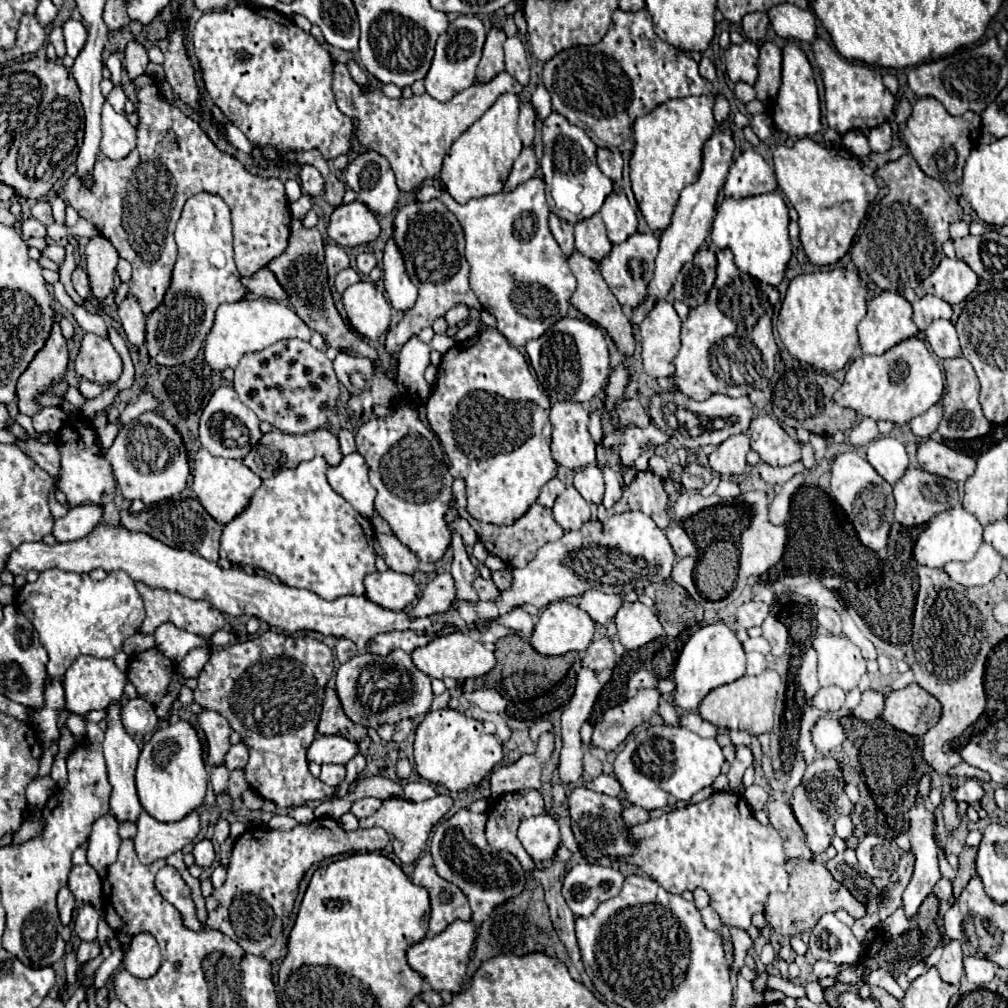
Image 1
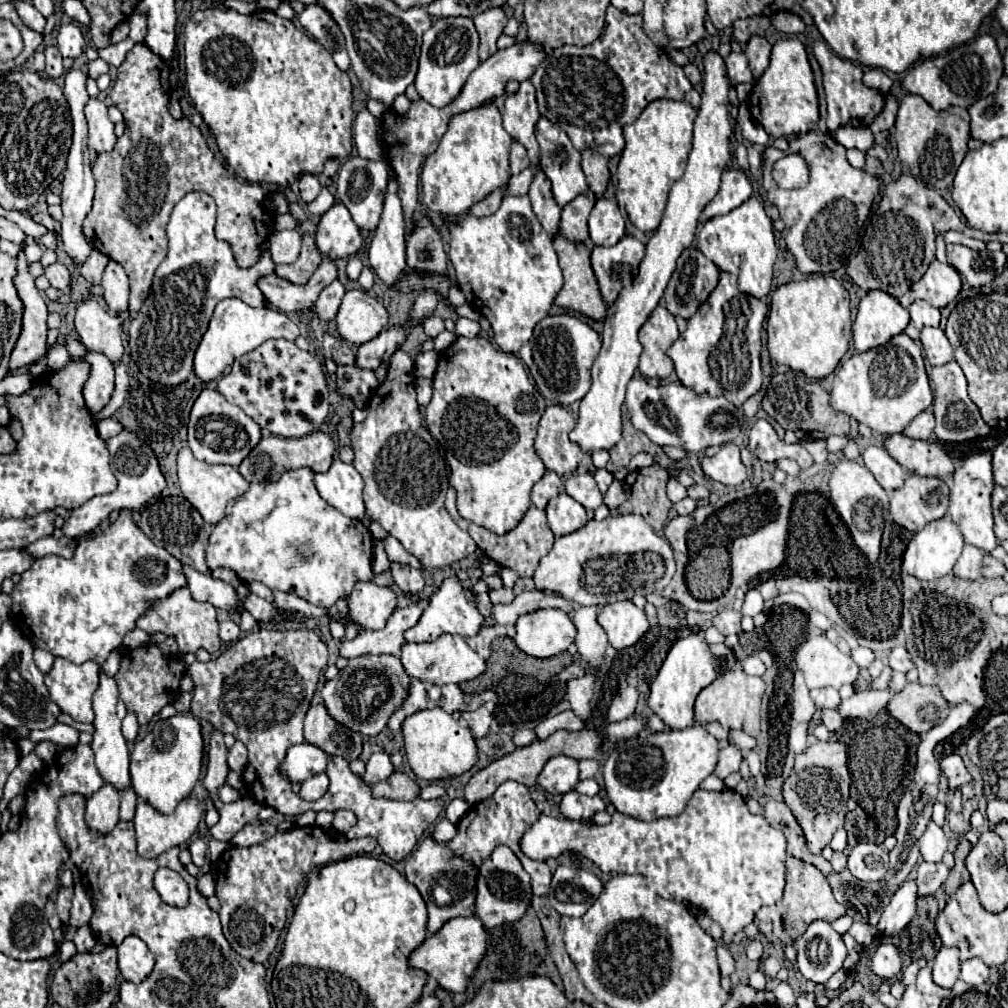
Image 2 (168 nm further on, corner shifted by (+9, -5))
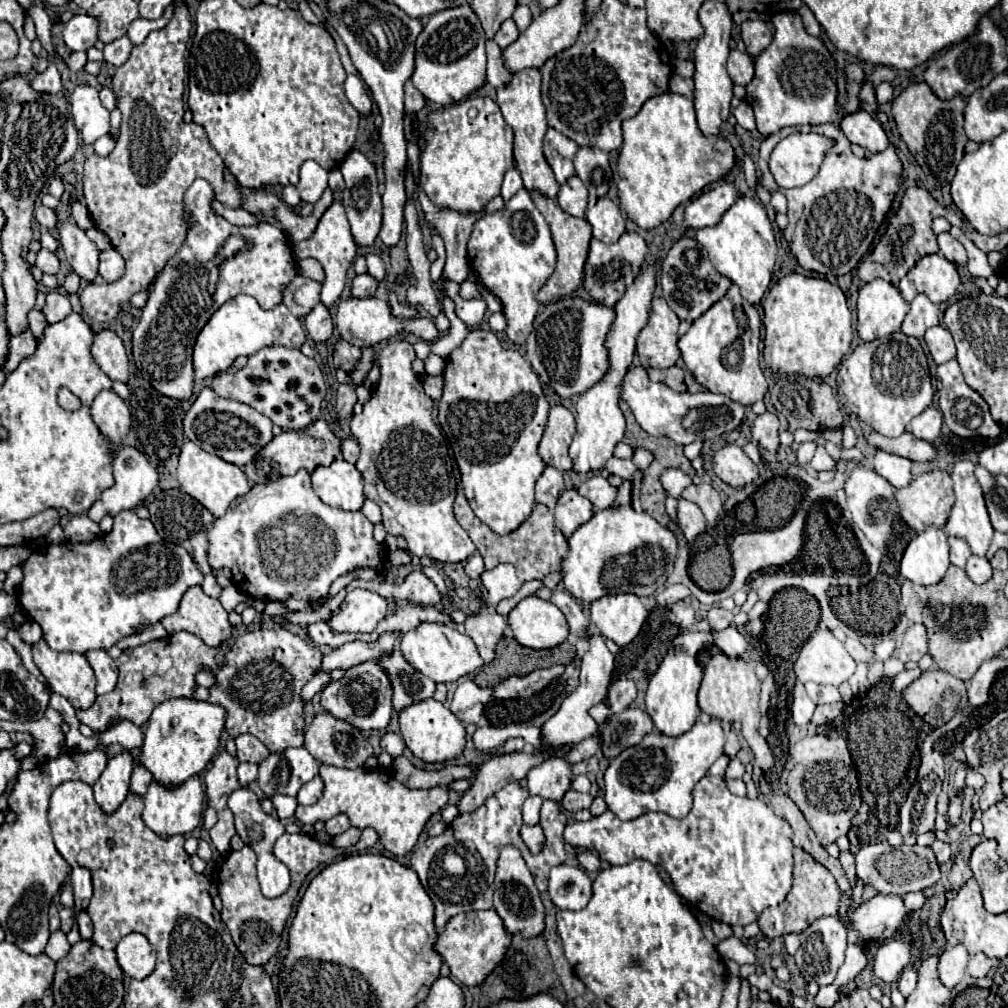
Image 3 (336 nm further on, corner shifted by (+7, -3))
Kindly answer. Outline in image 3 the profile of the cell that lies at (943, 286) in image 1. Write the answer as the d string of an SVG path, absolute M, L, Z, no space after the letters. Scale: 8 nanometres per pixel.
M940 255L922 257L916 267L898 283L900 295L912 301L916 295L924 293L934 303L944 303L958 291L960 275L954 263Z

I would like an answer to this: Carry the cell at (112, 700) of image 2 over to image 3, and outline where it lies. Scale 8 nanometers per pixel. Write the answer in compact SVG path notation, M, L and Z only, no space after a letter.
M88 651L86 659L98 679L96 693L104 695L108 691L114 691L114 687L118 683L118 669L116 669L114 661L108 657L108 653L106 651Z

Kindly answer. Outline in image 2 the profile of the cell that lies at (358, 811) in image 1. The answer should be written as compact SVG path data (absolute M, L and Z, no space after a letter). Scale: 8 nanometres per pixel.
M336 811L334 813L334 821L332 821L332 829L338 833L348 833L352 827L356 825L356 817L350 811Z

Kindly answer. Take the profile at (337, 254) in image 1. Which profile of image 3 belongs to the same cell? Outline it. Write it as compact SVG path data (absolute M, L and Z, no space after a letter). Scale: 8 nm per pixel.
M296 275L292 279L292 283L288 283L288 287L284 287L282 303L290 309L292 315L302 319L320 301L320 287L322 287L322 283Z

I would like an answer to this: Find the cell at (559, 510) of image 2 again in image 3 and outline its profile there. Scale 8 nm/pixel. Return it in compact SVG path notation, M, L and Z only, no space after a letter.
M566 489L560 495L558 505L554 509L556 527L562 531L564 537L570 537L580 525L590 521L592 515L594 515L592 503L588 499L584 499L582 495L578 495L576 489Z

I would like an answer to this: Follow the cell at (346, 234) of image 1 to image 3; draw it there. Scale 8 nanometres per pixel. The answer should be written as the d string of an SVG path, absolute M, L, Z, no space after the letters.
M332 203L326 213L322 215L320 223L318 223L318 229L314 233L312 239L308 241L298 241L298 243L292 243L292 255L296 261L312 257L318 259L324 267L324 273L326 273L326 281L324 281L324 287L322 287L322 303L326 307L332 307L334 301L340 297L342 289L344 289L344 283L346 283L346 271L348 267L352 265L354 257L356 257L356 241L352 239L352 231L350 231L350 223L346 219L346 213L344 213L344 207L342 203Z

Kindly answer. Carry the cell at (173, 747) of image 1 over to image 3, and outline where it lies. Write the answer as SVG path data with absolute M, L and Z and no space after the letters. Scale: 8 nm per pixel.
M170 699L160 703L152 711L152 717L144 731L144 743L138 755L140 765L148 769L152 773L152 779L162 787L178 787L180 783L204 771L214 757L220 743L220 731L224 729L224 717L226 711L220 705L206 701Z

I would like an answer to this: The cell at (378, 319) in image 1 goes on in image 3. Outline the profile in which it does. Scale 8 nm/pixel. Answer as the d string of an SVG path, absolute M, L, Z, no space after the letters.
M348 297L338 305L336 327L344 341L368 347L396 335L402 329L402 321L392 317L388 303L378 297Z

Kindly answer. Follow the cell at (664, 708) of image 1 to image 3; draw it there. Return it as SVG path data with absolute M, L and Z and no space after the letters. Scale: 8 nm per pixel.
M592 735L592 737L580 741L576 747L572 747L564 757L570 763L578 763L578 761L584 761L584 759L596 755L598 751L600 751L600 735Z

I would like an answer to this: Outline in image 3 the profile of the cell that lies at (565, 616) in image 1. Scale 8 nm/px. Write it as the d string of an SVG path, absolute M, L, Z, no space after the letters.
M538 597L522 599L508 615L514 639L530 649L552 649L570 635L564 613Z

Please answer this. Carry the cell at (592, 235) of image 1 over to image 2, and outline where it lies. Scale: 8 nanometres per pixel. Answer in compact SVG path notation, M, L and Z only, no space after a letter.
M580 193L574 197L570 203L562 207L562 219L560 219L560 231L570 239L570 241L584 241L590 243L588 235L588 215L592 209L592 201Z

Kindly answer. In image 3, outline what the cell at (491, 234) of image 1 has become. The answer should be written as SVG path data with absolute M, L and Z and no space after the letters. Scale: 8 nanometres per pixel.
M520 189L510 201L506 201L504 209L486 213L474 223L474 231L468 239L468 257L480 283L502 303L506 339L512 345L522 345L532 331L532 323L540 307L536 291L544 287L556 269L556 249L550 227L536 209L528 191Z

